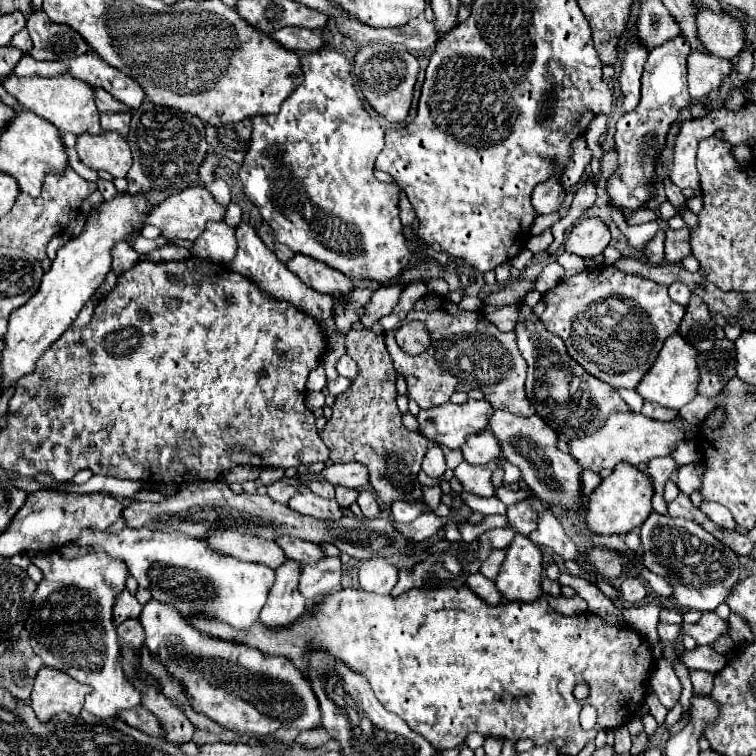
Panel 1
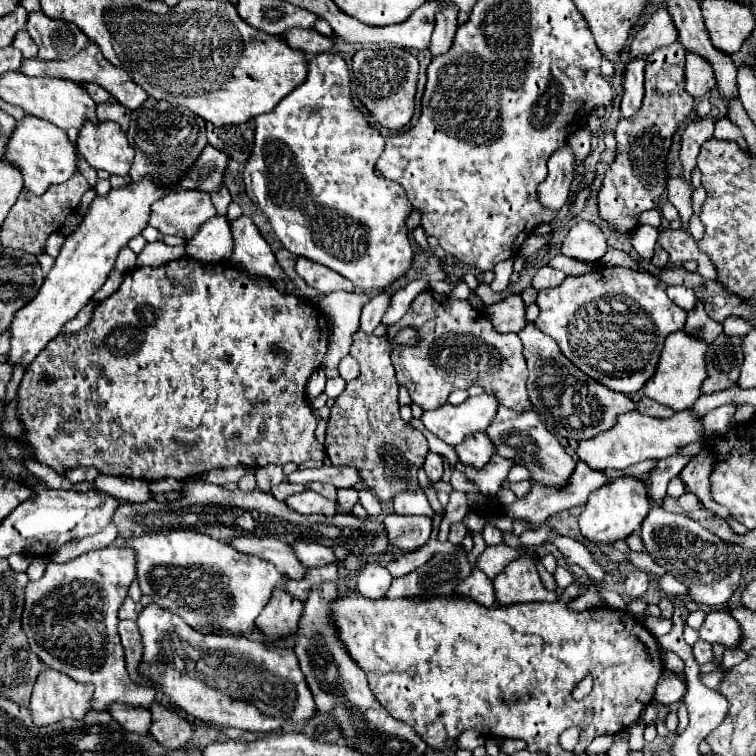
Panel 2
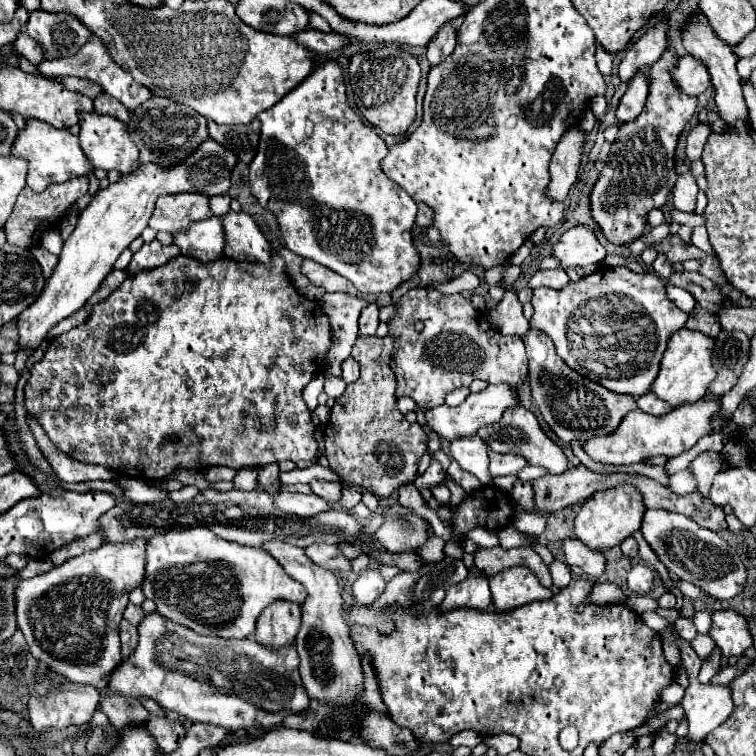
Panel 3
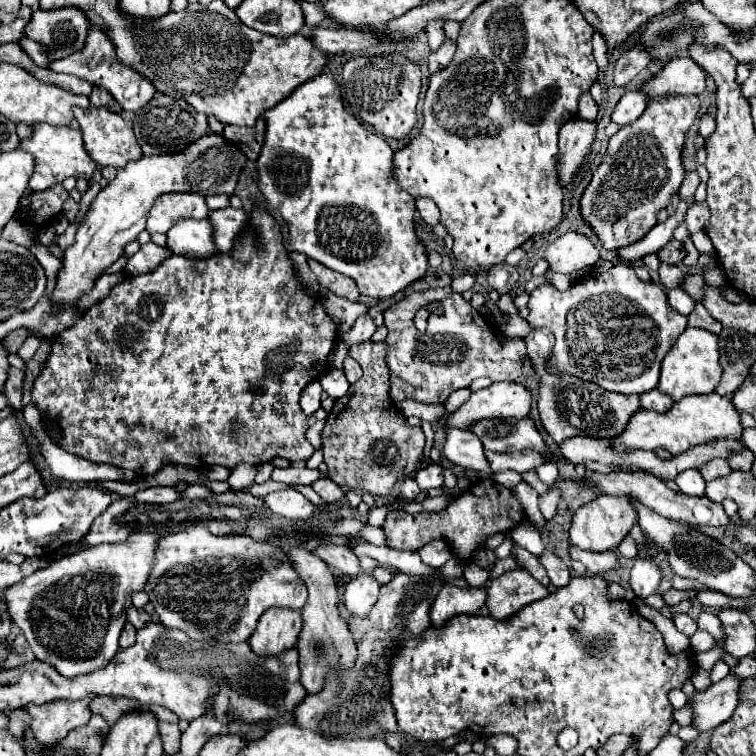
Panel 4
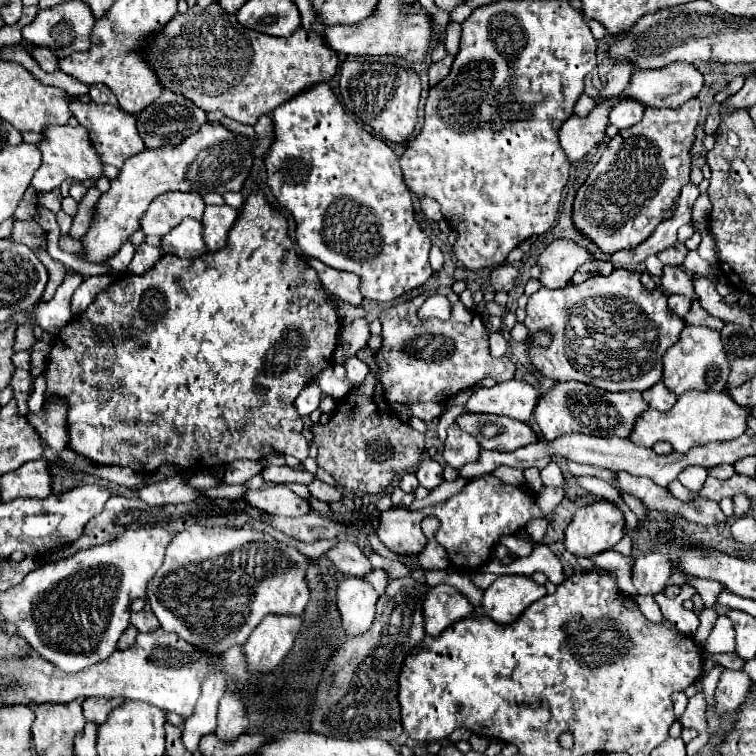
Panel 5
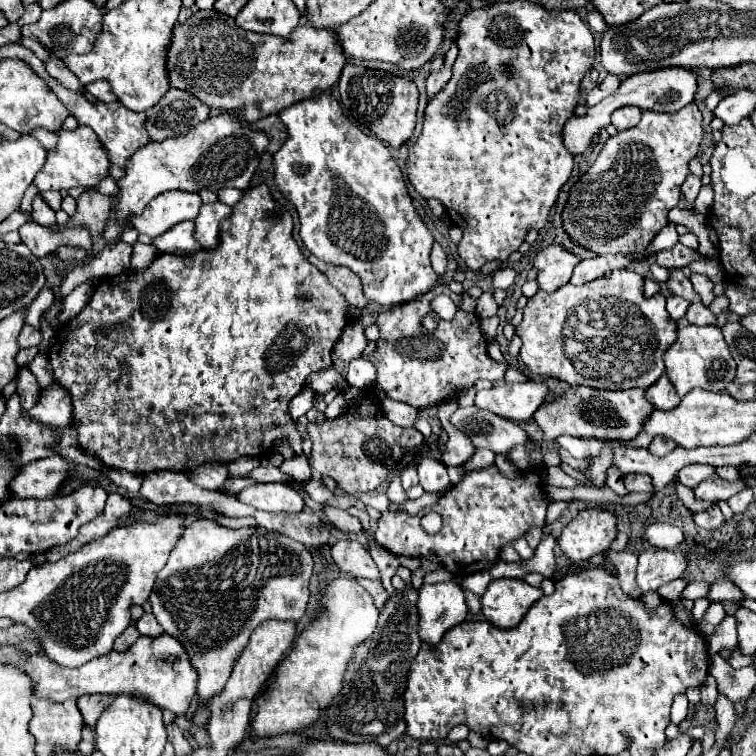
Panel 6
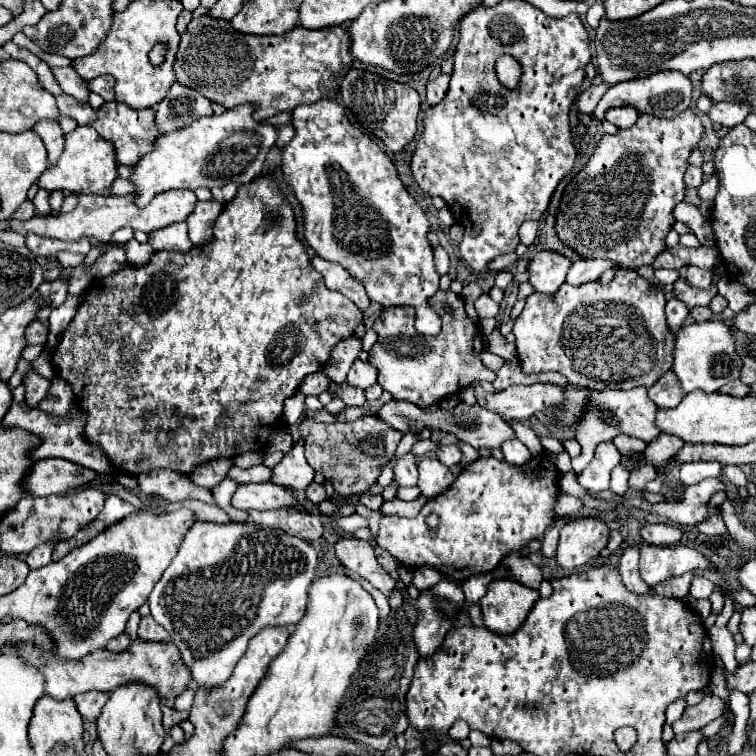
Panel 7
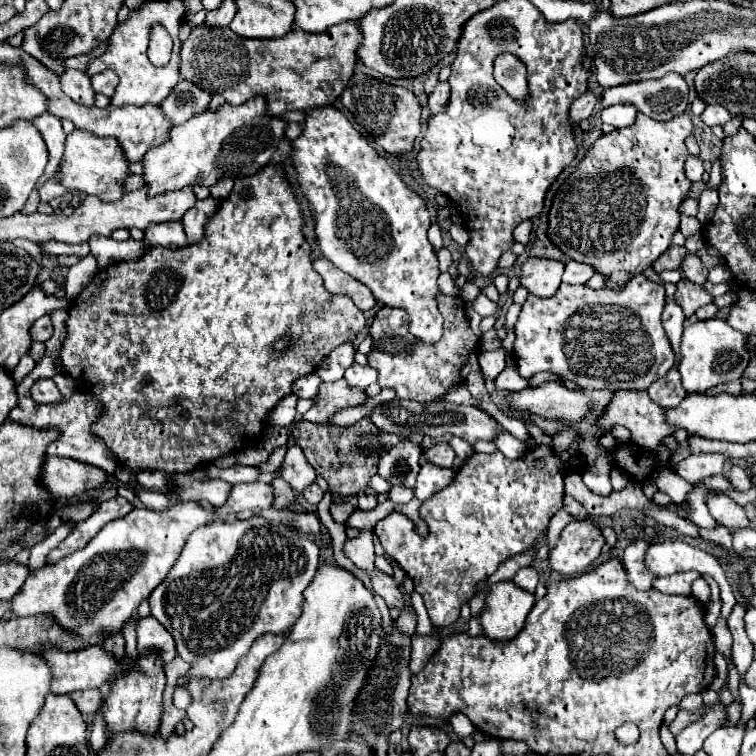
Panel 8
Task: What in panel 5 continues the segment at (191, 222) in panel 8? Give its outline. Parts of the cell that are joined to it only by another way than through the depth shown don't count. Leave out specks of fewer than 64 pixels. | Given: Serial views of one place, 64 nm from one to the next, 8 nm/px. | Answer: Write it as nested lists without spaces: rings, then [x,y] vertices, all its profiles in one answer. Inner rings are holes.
[[[206,206],[206,214],[202,218],[204,224],[204,240],[208,244],[208,250],[216,252],[220,248],[226,248],[228,244],[228,232],[232,230],[238,210],[230,206]]]

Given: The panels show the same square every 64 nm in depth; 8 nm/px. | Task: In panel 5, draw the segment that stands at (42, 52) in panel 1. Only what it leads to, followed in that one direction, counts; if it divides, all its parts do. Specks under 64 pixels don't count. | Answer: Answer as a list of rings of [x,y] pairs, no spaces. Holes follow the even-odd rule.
[[[68,2],[68,4],[60,4],[56,8],[48,8],[48,10],[40,10],[38,16],[26,24],[22,28],[22,36],[26,42],[38,44],[38,46],[46,46],[52,52],[56,52],[58,58],[66,58],[74,52],[86,50],[90,44],[90,32],[94,26],[94,16],[90,12],[90,8],[84,2]]]

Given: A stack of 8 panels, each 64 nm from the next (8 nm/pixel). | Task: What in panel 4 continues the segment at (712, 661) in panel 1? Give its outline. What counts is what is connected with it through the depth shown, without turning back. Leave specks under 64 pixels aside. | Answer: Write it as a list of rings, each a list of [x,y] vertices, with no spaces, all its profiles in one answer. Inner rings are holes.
[[[698,630],[692,638],[690,638],[690,648],[692,648],[692,652],[708,652],[708,650],[712,650],[714,648],[714,638],[708,634],[708,632],[704,632],[704,630]]]

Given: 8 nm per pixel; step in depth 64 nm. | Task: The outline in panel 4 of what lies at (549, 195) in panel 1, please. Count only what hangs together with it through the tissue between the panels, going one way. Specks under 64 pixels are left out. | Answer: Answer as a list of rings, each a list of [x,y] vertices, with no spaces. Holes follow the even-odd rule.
[[[580,118],[570,120],[560,130],[560,144],[558,144],[560,152],[556,160],[556,176],[562,188],[566,188],[572,182],[578,166],[582,164],[584,156],[588,154],[594,142],[594,134],[596,134],[596,124]]]

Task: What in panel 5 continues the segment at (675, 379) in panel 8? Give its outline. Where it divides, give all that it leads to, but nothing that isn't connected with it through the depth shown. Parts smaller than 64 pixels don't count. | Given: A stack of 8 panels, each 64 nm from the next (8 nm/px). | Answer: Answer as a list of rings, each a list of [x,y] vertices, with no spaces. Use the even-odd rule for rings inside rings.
[[[662,382],[644,392],[642,398],[650,408],[656,408],[660,412],[666,412],[668,408],[672,408],[672,404],[676,404],[676,396],[672,396],[672,392],[668,392],[668,388],[664,388]]]

